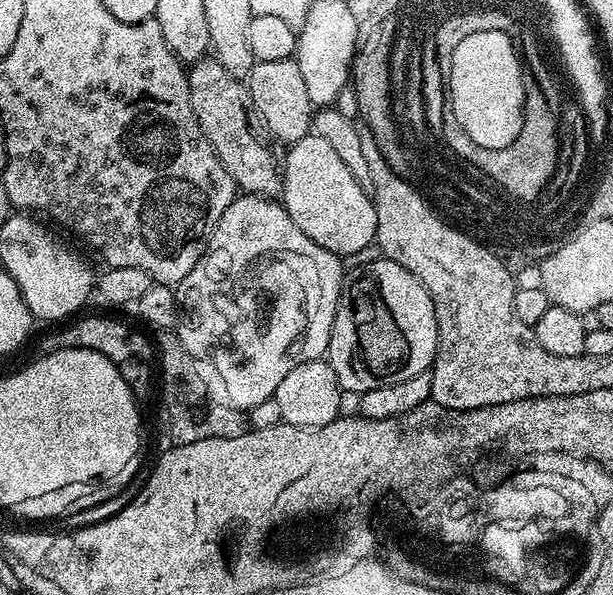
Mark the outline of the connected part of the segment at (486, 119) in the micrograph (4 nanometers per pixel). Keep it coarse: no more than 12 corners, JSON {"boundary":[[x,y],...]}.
{"boundary":[[507,33],[463,39],[447,103],[474,147],[524,125],[523,60]]}

